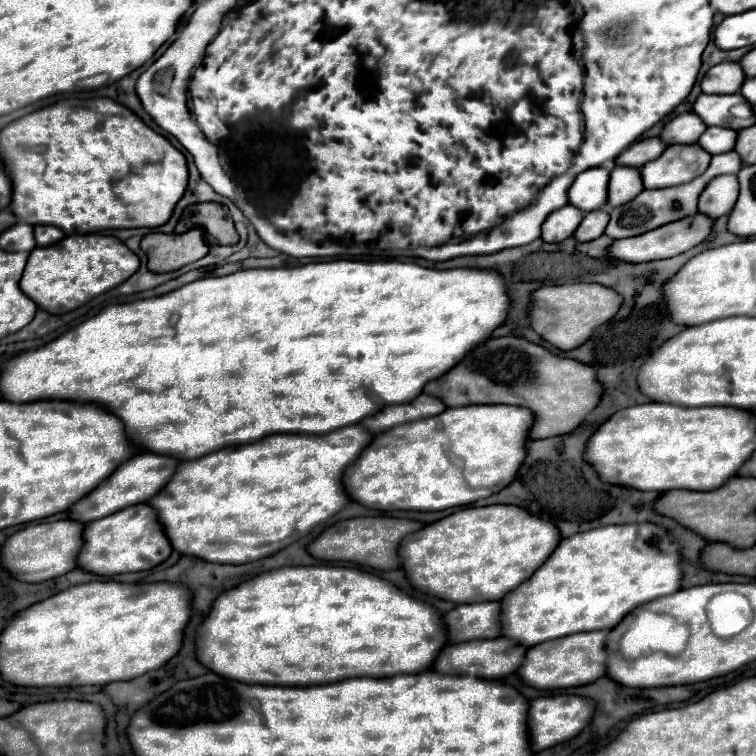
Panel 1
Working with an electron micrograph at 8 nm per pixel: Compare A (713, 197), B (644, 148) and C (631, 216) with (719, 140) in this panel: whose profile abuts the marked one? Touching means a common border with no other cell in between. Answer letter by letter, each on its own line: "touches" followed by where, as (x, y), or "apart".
A: apart
B: apart
C: touches (723, 152)

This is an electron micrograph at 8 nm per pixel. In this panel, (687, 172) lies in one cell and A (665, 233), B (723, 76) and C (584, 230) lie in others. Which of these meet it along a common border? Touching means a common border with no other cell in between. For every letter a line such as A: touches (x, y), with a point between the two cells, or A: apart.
A: apart
B: apart
C: apart

